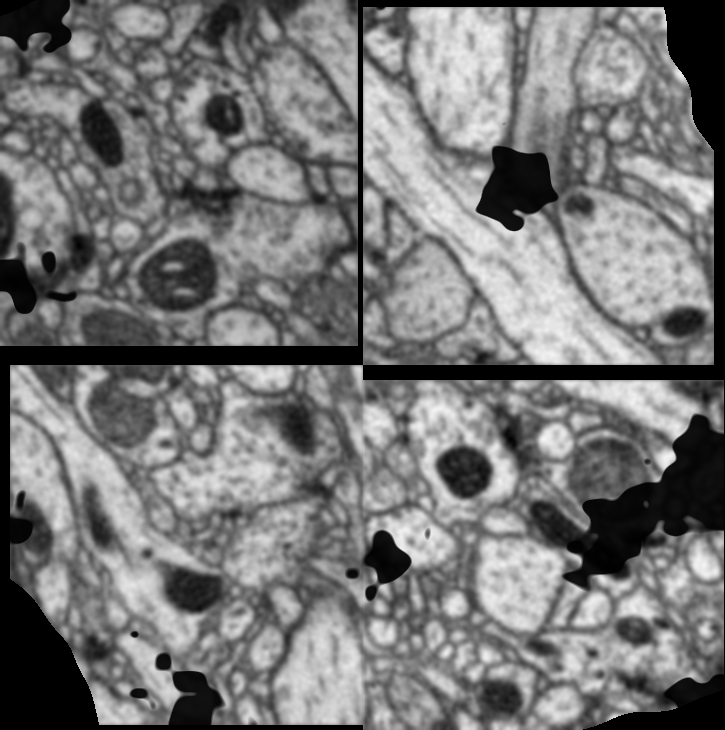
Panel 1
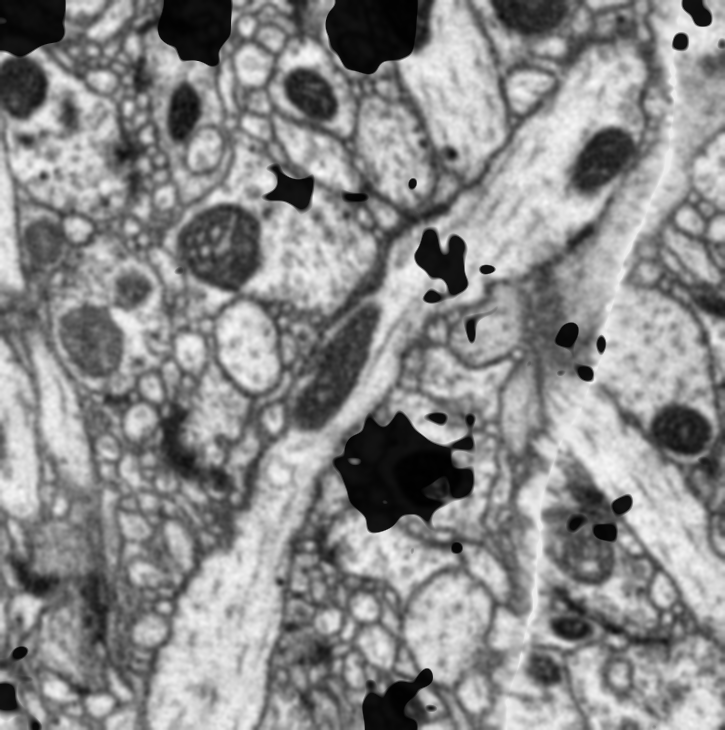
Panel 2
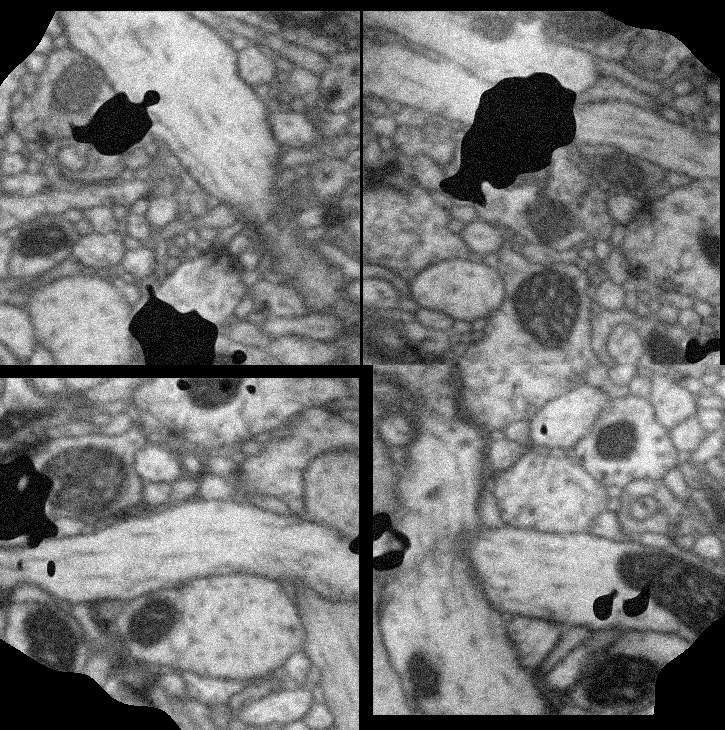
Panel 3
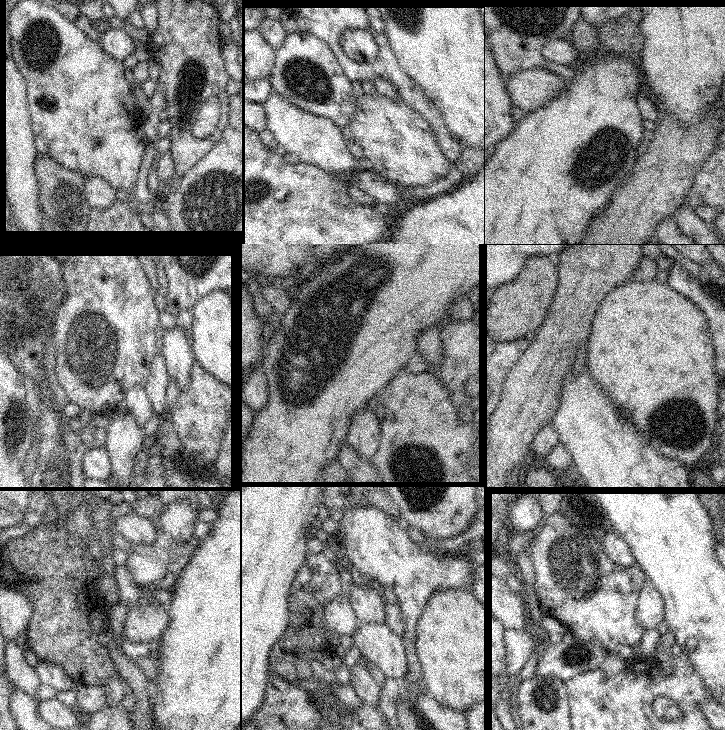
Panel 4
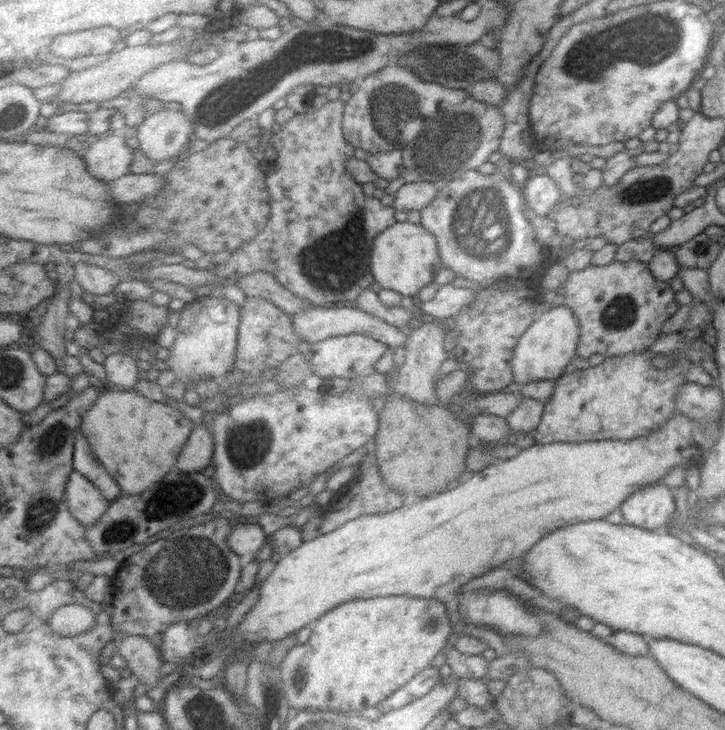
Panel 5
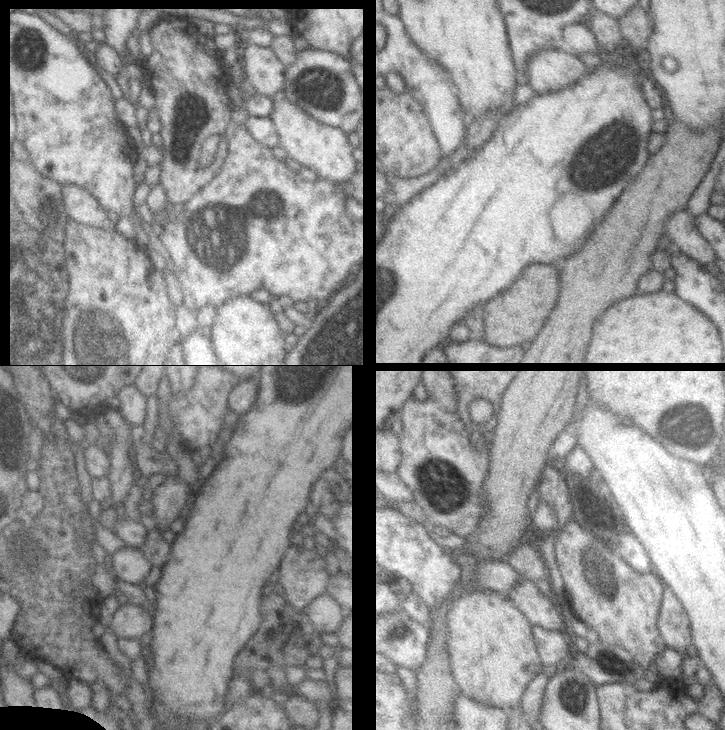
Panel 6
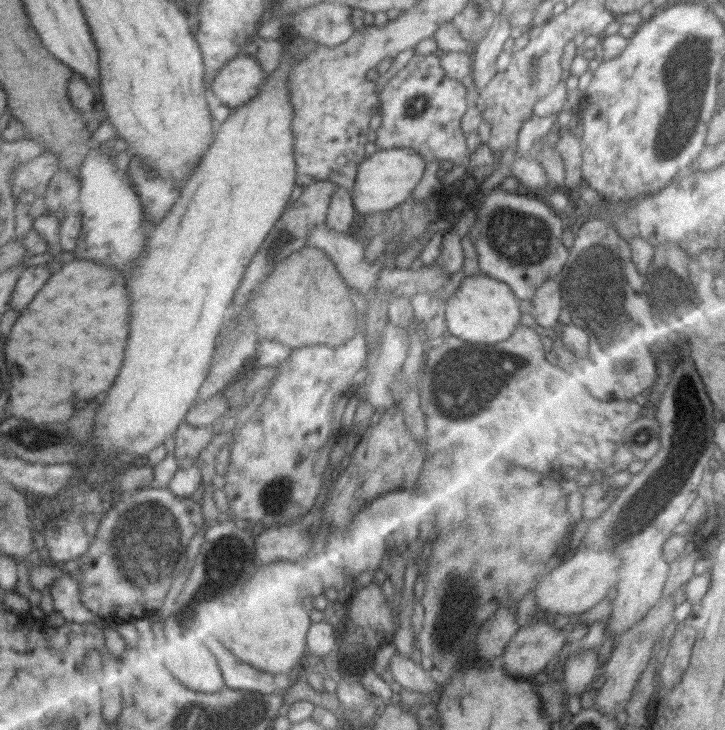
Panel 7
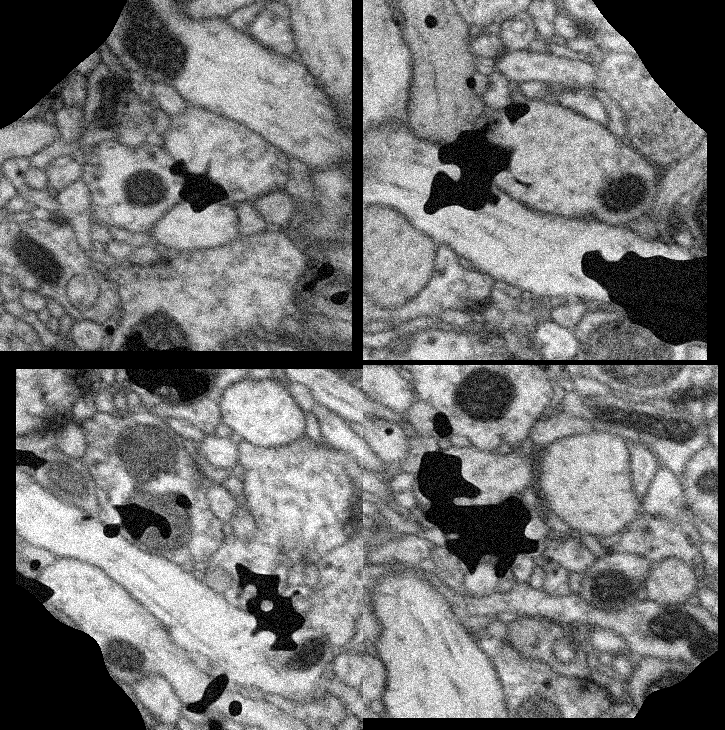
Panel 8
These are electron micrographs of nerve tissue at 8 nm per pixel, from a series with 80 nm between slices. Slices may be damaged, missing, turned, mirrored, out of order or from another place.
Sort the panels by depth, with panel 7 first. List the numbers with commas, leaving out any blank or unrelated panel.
7, 5, 1, 8, 3, 2, 4, 6

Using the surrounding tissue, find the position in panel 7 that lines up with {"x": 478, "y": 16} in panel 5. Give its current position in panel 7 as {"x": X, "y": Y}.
{"x": 714, "y": 258}

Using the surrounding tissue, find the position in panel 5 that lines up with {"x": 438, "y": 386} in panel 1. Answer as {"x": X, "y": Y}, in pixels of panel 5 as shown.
{"x": 341, "y": 438}

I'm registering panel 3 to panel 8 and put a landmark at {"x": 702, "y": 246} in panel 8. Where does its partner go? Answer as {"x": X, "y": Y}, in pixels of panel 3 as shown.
{"x": 60, "y": 605}

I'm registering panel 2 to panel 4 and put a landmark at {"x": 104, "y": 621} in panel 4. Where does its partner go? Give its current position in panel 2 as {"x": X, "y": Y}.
{"x": 106, "y": 629}

